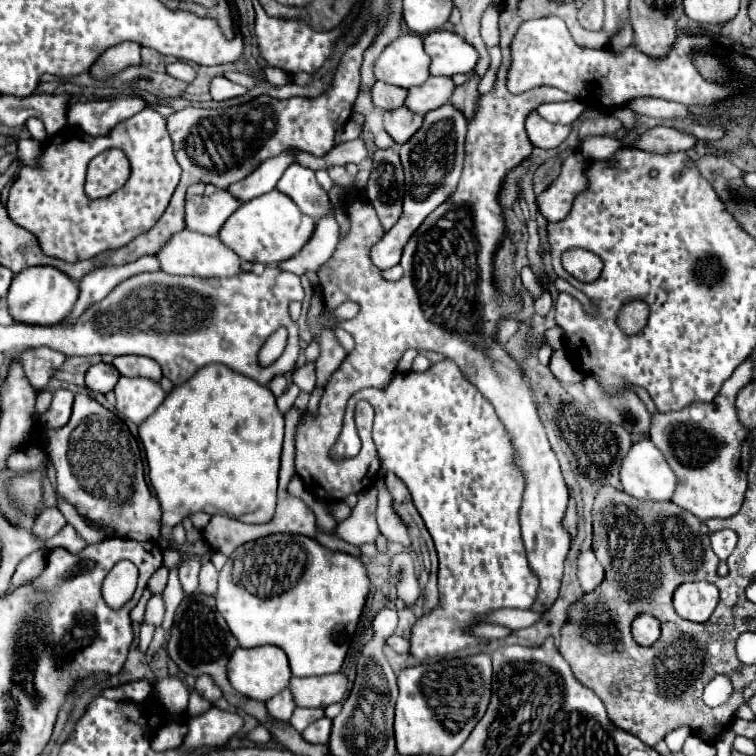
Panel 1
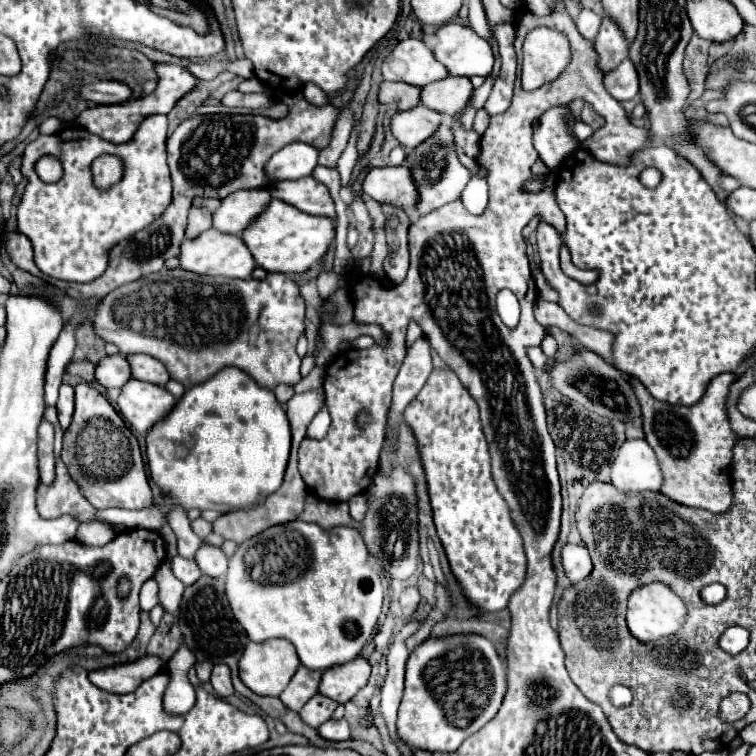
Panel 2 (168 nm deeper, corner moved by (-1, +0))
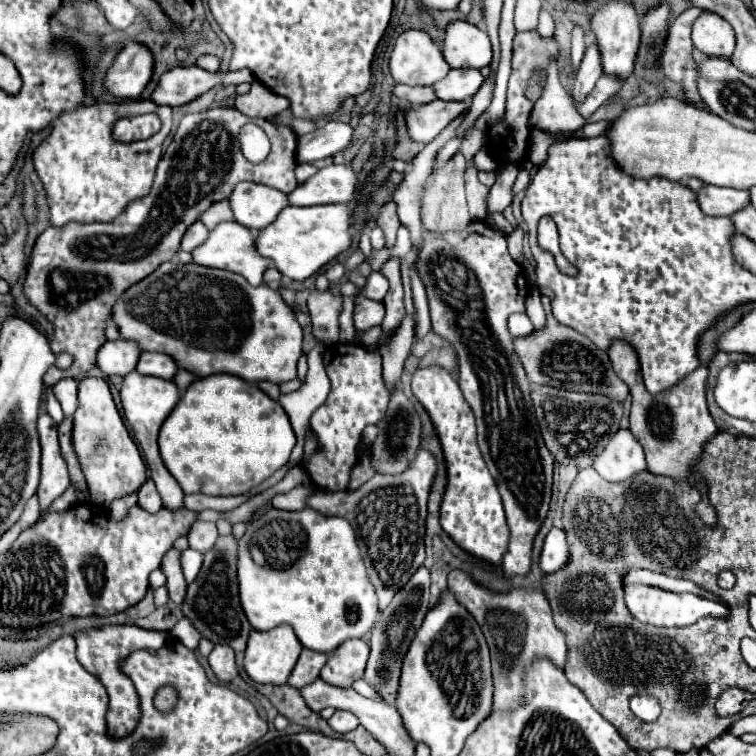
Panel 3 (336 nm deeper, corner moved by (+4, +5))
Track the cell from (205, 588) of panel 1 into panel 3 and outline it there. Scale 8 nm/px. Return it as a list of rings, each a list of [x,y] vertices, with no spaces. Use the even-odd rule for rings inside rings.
[[[195,521],[189,529],[189,547],[199,551],[199,553],[207,553],[213,549],[213,543],[217,541],[217,527],[215,523],[205,523],[205,521]]]

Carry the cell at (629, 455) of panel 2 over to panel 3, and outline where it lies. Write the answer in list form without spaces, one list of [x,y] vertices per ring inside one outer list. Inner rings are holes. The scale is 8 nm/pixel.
[[[619,429],[605,451],[597,455],[593,467],[605,481],[625,481],[647,469],[645,451],[629,429]]]

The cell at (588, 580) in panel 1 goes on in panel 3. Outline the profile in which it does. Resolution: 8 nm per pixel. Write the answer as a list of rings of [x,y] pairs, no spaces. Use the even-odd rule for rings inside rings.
[[[551,529],[545,545],[543,545],[543,553],[541,553],[541,569],[545,573],[555,573],[559,569],[563,569],[569,563],[569,543],[565,539],[565,533],[561,529]]]

